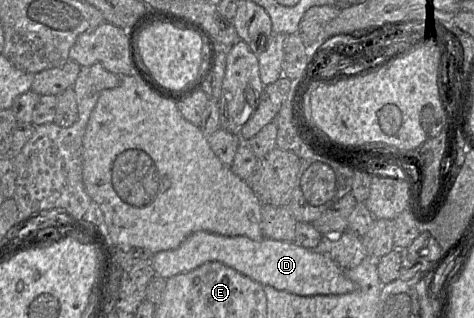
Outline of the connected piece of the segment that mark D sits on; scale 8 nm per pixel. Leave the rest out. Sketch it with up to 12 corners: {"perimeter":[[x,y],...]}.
{"perimeter":[[197,231],[152,256],[165,279],[219,261],[299,296],[356,289],[294,242]]}

